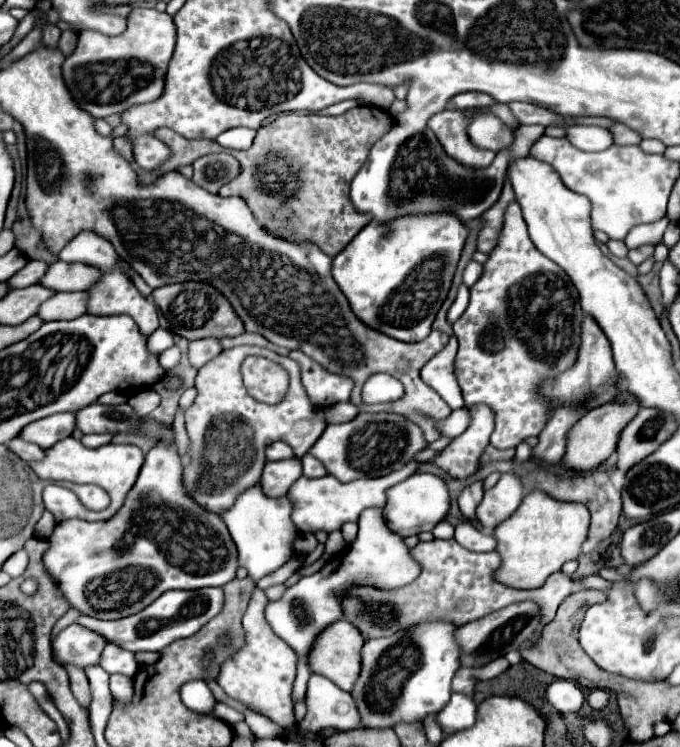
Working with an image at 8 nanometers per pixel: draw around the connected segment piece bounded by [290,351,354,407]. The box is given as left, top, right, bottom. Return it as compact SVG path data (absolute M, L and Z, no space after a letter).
M292 351L290 357L300 363L302 385L310 401L314 401L314 405L330 407L334 403L350 399L350 391L354 387L354 381L350 377L336 375L322 369L314 359L304 355L302 351Z

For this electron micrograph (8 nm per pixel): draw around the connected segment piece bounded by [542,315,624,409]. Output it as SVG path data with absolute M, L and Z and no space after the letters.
M586 315L582 321L582 345L578 351L576 365L566 373L558 375L554 381L546 381L546 385L542 387L542 395L554 403L554 409L564 403L586 403L586 397L590 397L590 393L598 393L598 397L594 397L592 401L592 407L604 405L606 401L612 401L620 391L624 391L624 389L614 389L614 385L610 385L610 381L614 381L614 373L616 367L612 359L610 341L600 329L600 325L596 325L594 317Z

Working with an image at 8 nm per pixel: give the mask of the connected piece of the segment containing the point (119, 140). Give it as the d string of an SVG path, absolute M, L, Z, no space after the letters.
M116 137L116 139L114 139L114 145L116 145L116 149L134 165L134 153L132 153L134 145L132 145L130 137Z

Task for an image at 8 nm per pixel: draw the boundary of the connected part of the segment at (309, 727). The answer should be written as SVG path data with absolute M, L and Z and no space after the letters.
M312 675L308 681L306 691L306 705L308 713L298 725L300 731L320 731L324 727L336 729L360 729L362 719L354 705L352 695L344 693L342 689L334 687L322 675Z

